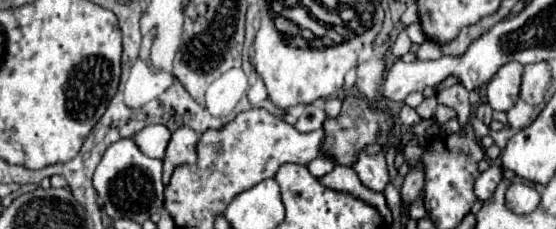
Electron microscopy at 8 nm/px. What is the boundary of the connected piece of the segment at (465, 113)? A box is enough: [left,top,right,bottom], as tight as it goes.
[438,84,470,124]

